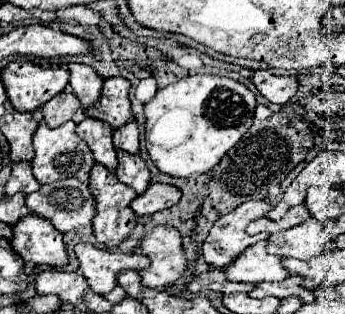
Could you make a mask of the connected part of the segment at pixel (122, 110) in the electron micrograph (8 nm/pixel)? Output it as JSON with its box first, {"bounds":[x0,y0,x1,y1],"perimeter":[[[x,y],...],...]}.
{"bounds":[89,77,133,129],"perimeter":[[[111,77],[103,81],[103,97],[99,105],[89,111],[89,117],[107,121],[113,129],[127,125],[133,119],[129,101],[129,81],[123,77]]]}

